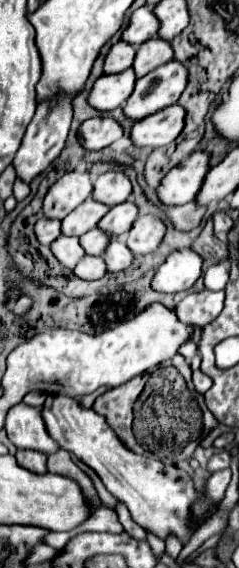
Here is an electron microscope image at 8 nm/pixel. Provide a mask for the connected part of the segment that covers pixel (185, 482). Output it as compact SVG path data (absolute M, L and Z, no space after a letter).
M47 395L41 413L47 433L57 441L57 445L89 465L101 477L107 491L129 509L133 521L161 541L175 535L185 545L197 527L217 513L217 507L211 507L205 515L197 517L193 505L201 499L201 493L193 487L191 473L177 469L175 465L165 465L153 457L133 453L119 441L103 415L81 407L77 399L67 395Z

